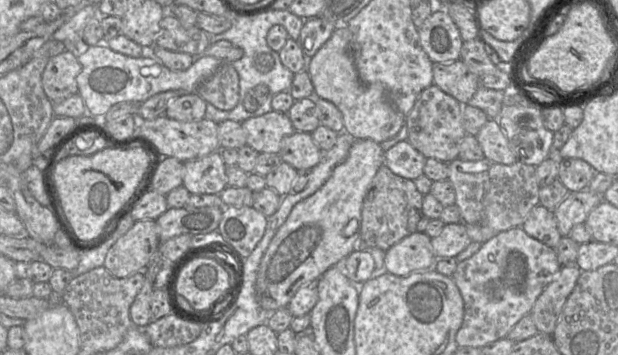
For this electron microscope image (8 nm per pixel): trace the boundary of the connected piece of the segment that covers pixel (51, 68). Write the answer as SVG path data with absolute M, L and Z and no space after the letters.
M65 50L49 58L42 74L42 86L52 102L61 102L78 93L76 77L81 71L77 50Z

